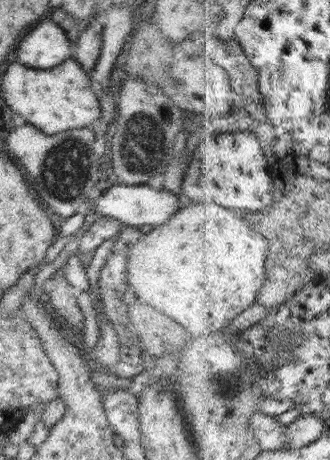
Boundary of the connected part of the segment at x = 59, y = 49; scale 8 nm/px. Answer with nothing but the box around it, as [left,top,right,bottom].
[17,20,70,68]

